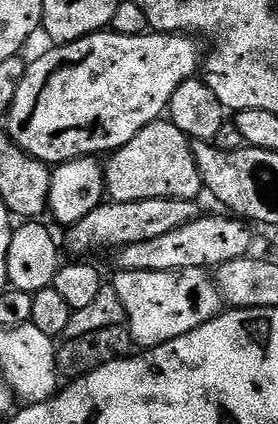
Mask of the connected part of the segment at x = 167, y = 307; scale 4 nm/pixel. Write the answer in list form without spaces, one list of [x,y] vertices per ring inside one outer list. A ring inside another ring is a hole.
[[[202,267],[185,269],[184,271],[124,271],[118,272],[119,276],[113,279],[113,284],[121,302],[125,307],[127,332],[131,335],[131,342],[136,348],[146,349],[156,347],[165,341],[173,341],[173,337],[181,337],[201,325],[205,321],[215,318],[224,310],[225,300],[219,294],[219,289],[214,278],[211,279]]]

